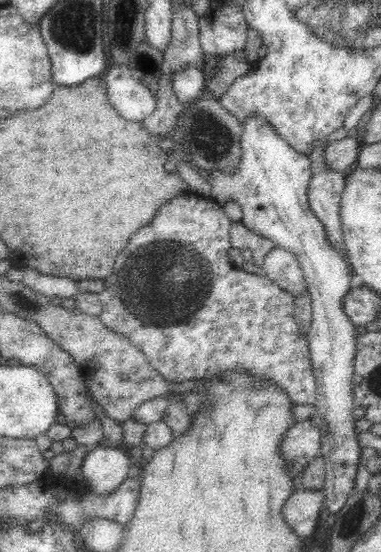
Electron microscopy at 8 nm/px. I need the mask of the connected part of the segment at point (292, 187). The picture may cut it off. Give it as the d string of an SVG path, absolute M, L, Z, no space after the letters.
M252 117L245 125L243 137L241 137L241 147L243 156L235 172L219 172L213 170L216 175L209 180L211 182L213 198L218 205L223 206L228 200L235 200L242 208L242 223L257 236L269 238L275 245L293 252L301 270L304 274L307 290L312 298L312 323L311 329L306 334L310 348L310 365L313 369L317 385L317 401L315 404L316 414L325 418L330 424L330 433L322 436L322 455L326 464L326 481L324 484L324 496L327 508L334 514L345 504L351 489L359 462L359 445L356 443L354 419L351 416L351 409L355 408L350 389L353 372L354 344L357 338L355 327L349 322L347 316L341 308L341 297L345 291L351 288L351 278L349 271L351 268L342 261L339 253L325 240L325 229L318 218L311 212L308 205L308 189L311 180L311 159L308 155L299 154L293 150L281 137L277 137L271 127L263 121Z

